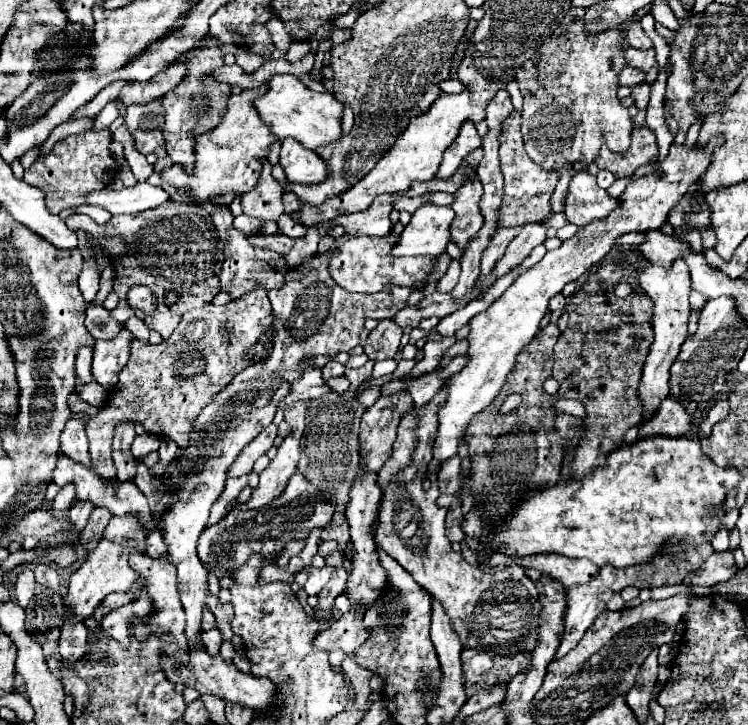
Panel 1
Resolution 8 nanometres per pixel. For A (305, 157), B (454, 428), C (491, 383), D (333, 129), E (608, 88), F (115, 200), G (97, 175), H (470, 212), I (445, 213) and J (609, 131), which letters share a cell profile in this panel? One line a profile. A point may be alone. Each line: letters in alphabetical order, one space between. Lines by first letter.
A
B C
D
E J
F
G
H
I

